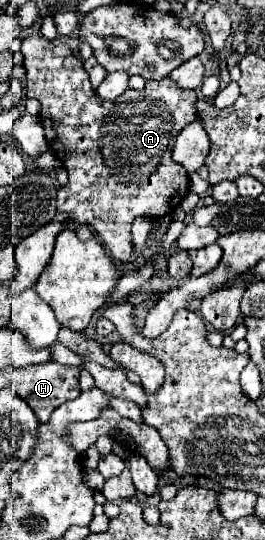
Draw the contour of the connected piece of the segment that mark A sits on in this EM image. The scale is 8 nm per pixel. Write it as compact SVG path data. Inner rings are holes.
M33 32L23 40L21 52L25 56L23 66L27 70L27 98L41 102L45 136L51 142L51 150L59 154L57 158L69 172L69 182L57 194L57 212L67 212L73 222L93 228L115 260L129 262L133 252L131 222L137 216L161 218L171 214L189 192L189 174L173 162L171 150L177 134L197 118L193 106L197 94L193 90L179 88L171 78L163 78L159 82L149 80L143 90L127 90L121 98L107 102L91 90L83 62L73 56L65 44L55 42L53 46L39 32Z

